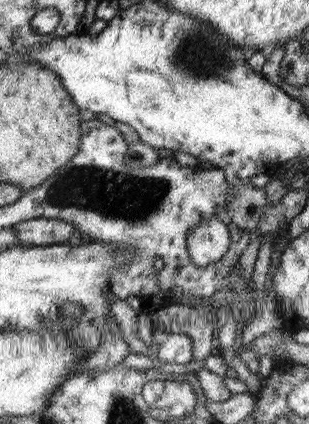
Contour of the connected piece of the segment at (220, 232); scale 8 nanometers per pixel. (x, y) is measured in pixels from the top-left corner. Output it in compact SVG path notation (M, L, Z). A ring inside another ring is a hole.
M219 219L203 220L187 234L189 255L201 267L219 261L229 248L229 228Z

